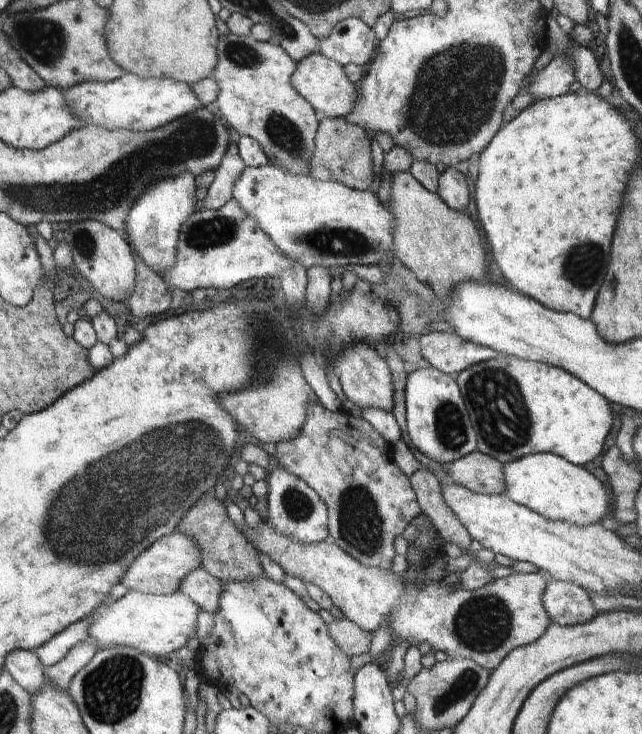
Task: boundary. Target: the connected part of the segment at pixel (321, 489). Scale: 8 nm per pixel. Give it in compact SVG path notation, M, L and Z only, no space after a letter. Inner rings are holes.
M310 403L307 407L306 420L301 428L301 433L298 438L291 441L282 441L276 445L276 454L274 456L275 463L282 465L286 470L289 470L292 474L295 474L298 478L301 478L311 489L314 489L318 496L324 501L327 506L328 524L327 529L330 536L330 541L336 544L338 548L341 548L346 554L349 554L352 558L355 558L360 564L367 567L377 567L378 569L384 569L390 571L392 568L392 560L396 556L394 549L394 540L404 532L404 529L410 525L410 523L421 514L421 508L419 507L416 493L408 480L408 477L400 470L400 468L394 463L392 455L393 446L388 444L382 438L376 430L363 418L356 418L351 415L350 412L342 410L340 412L330 412L327 408L324 408L318 403Z

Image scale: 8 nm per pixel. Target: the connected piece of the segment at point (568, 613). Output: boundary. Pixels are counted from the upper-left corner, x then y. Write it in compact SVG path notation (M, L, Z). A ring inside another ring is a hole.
M549 581L542 595L542 604L551 622L559 625L589 623L599 613L586 590L564 581Z

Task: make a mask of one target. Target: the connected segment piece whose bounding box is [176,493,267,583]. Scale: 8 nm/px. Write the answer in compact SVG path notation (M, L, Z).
M213 494L203 495L194 507L188 509L176 530L194 537L201 550L203 569L224 583L230 581L249 583L254 579L267 576L258 559L257 550L228 517L223 501L218 500Z

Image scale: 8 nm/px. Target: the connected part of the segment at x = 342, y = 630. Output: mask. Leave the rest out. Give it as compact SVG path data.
M346 618L334 619L327 625L334 642L350 657L368 653L373 635L363 631L357 624Z

